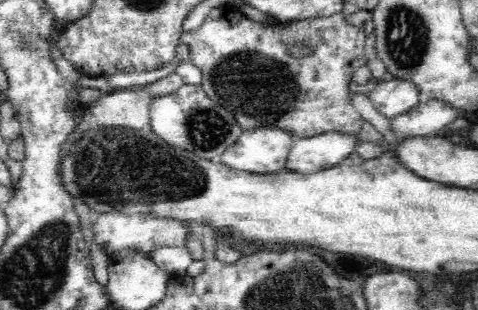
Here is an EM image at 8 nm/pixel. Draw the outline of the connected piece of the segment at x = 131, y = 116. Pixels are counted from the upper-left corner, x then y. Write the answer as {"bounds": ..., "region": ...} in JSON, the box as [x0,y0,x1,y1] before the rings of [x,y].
{"bounds":[93,71,184,130],"region":[[[176,71],[143,88],[110,90],[93,101],[94,122],[102,127],[121,127],[137,130],[148,126],[149,101],[153,96],[166,95],[184,85],[183,77]]]}

